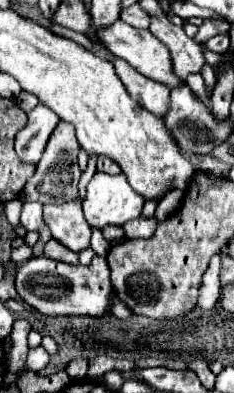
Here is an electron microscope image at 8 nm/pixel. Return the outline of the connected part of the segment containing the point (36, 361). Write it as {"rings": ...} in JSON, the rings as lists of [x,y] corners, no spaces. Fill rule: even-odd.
{"rings":[[[42,346],[30,349],[28,357],[26,357],[26,369],[38,373],[48,365],[49,360],[50,356]]]}

